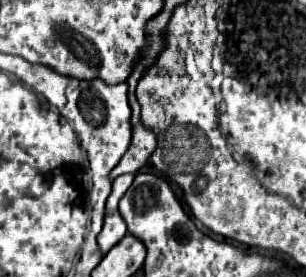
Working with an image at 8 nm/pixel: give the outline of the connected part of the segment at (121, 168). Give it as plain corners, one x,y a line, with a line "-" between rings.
132,98
132,104
134,104
134,112
132,112
132,142
130,142
130,148
128,152
122,156
120,164
112,170
112,178
118,178
122,174
128,174
128,172
138,172
146,162
148,158
152,156
152,152
156,150
156,136
150,128
146,128
140,120
140,108
136,110
136,100

